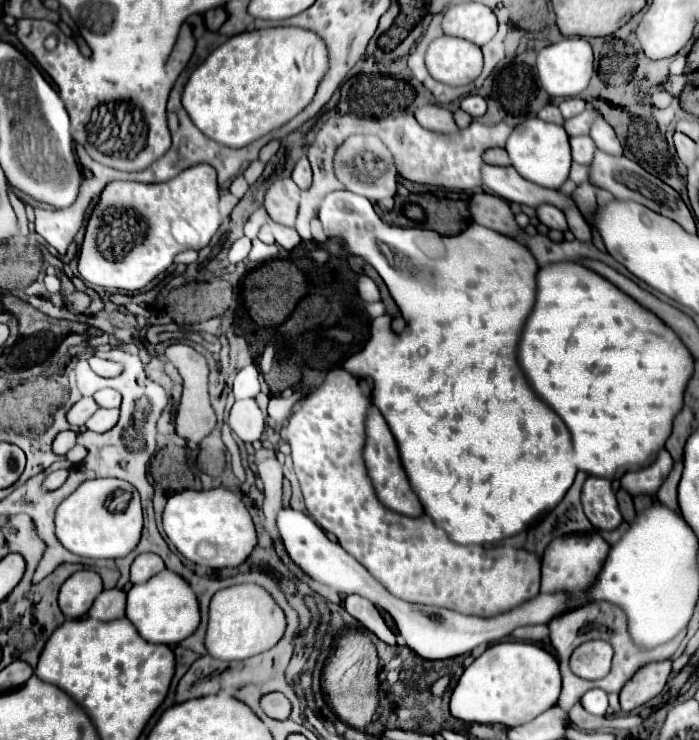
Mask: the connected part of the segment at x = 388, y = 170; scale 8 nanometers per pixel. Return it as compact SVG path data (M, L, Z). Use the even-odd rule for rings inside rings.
M367 134L349 136L337 148L337 152L333 156L333 170L335 170L335 176L343 184L345 190L361 194L361 196L369 198L373 204L379 202L381 198L395 196L395 192L397 192L395 158L377 136L367 136Z

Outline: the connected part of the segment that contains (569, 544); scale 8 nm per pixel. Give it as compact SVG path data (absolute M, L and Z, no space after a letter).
M597 532L571 534L571 536L561 536L553 540L542 558L540 592L575 590L575 586L583 586L583 582L591 578L591 574L595 574L595 570L603 564L607 550L609 550L609 544Z

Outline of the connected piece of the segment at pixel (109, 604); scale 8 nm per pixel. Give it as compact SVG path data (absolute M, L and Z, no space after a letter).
M117 588L103 590L95 598L95 602L89 610L89 616L95 620L103 620L103 622L123 618L125 616L125 592L117 590Z

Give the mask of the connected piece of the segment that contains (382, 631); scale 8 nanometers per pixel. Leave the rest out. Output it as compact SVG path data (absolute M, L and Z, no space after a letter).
M351 594L351 596L345 598L343 604L345 604L345 610L355 620L359 620L367 630L371 630L379 640L383 640L385 644L395 644L395 634L389 630L389 626L381 618L379 610L371 602L367 602L365 598L359 598L359 596Z

